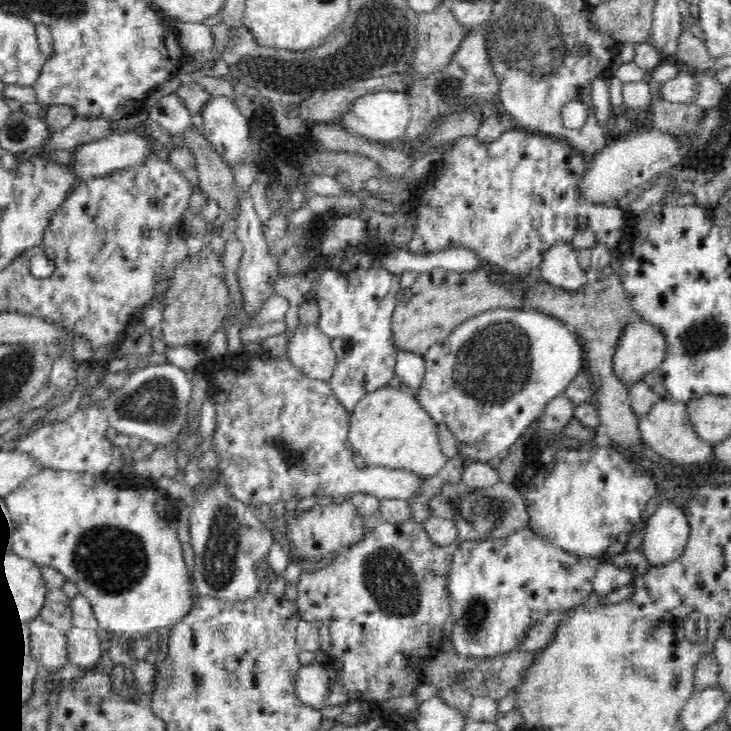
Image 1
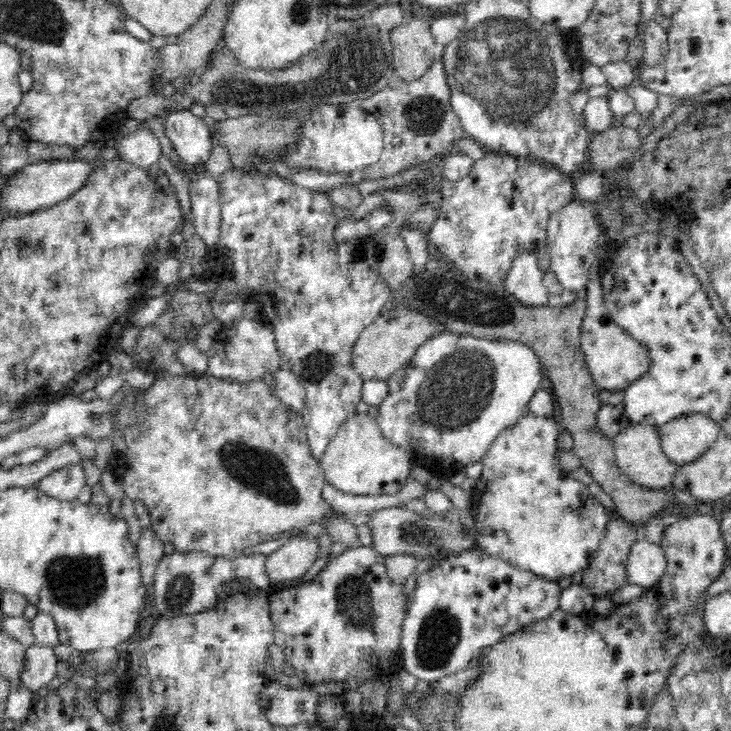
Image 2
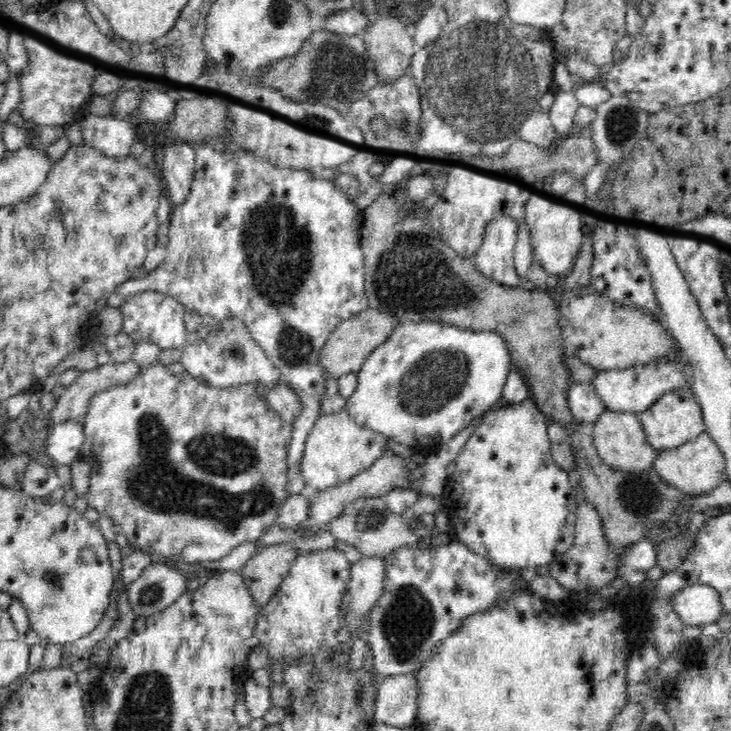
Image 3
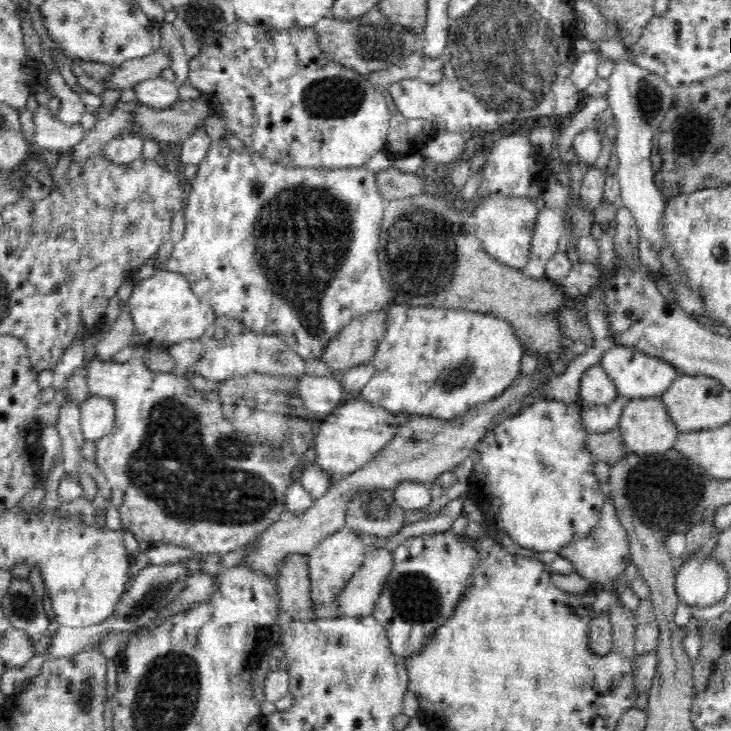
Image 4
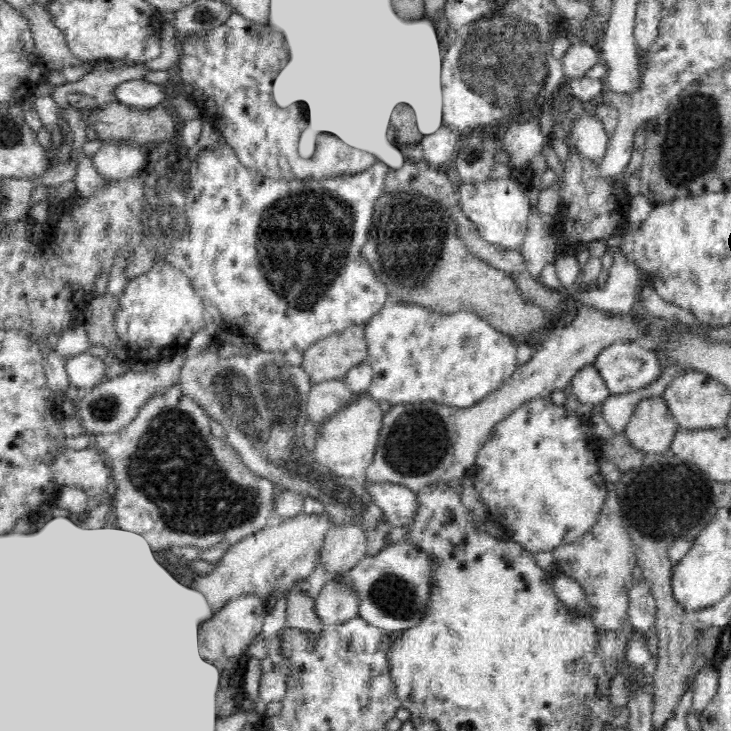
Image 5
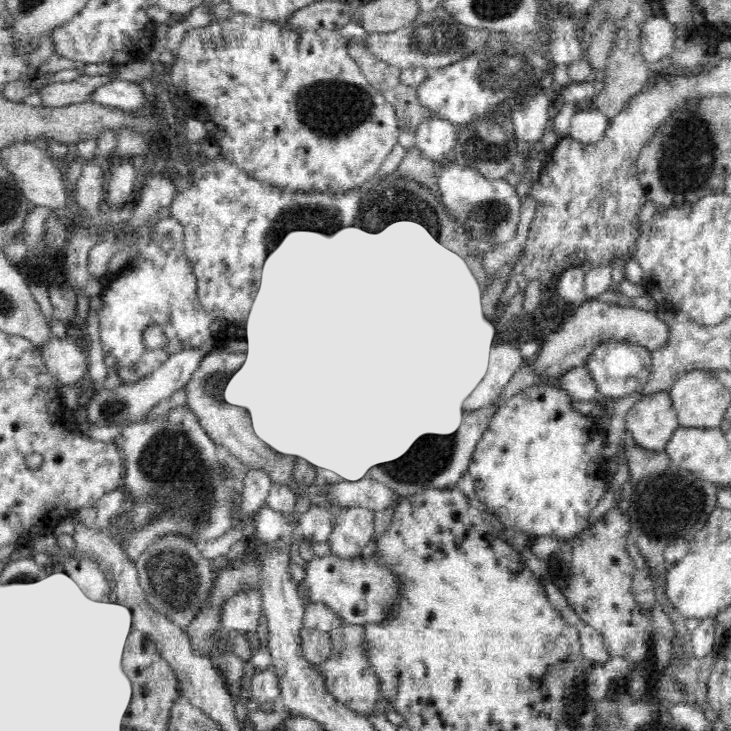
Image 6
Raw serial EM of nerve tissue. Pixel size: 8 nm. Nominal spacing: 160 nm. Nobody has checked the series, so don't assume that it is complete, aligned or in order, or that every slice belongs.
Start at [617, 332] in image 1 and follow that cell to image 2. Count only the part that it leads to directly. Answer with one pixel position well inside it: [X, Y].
[465, 306]

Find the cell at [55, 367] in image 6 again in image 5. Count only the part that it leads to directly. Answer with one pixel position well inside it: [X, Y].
[85, 370]

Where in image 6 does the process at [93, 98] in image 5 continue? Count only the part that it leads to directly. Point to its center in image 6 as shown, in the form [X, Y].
[61, 94]

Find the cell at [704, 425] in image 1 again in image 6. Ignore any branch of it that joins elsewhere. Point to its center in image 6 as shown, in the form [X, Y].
[700, 400]

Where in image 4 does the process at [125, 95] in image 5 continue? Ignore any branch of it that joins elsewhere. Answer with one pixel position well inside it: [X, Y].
[157, 93]

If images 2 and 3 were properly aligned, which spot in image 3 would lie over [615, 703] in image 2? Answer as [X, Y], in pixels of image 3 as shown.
[593, 695]

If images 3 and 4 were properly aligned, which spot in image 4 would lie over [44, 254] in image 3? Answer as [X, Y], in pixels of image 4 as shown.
[65, 242]

